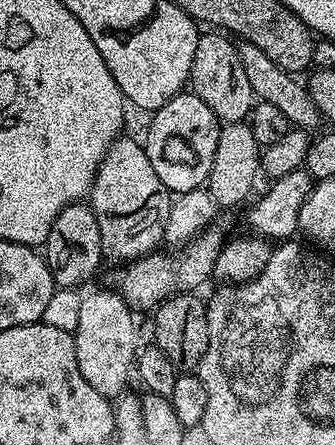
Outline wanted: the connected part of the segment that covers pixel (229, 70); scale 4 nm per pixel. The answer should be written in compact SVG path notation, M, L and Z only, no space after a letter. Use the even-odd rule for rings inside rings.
M198 34L188 86L192 94L197 95L199 101L203 101L203 105L207 105L207 109L211 109L211 113L215 113L215 117L222 124L248 120L249 113L253 110L255 96L251 85L247 82L243 61L239 61L237 43L228 34Z

